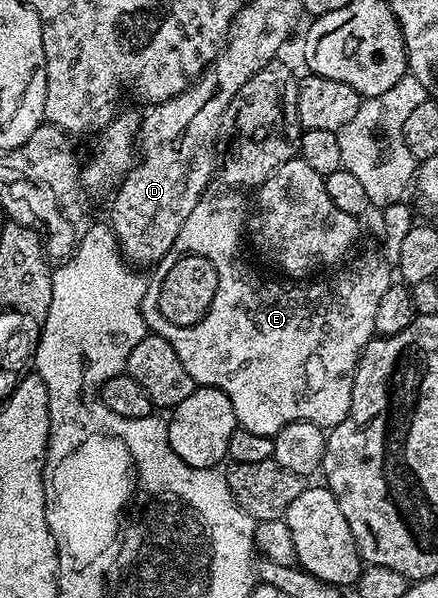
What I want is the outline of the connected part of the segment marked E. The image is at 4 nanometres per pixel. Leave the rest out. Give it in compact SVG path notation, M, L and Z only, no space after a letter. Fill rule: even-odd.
M213 189L202 195L187 221L183 221L183 229L179 229L179 237L175 237L175 245L171 245L168 257L152 268L141 306L146 328L167 340L175 353L179 353L179 361L183 361L183 369L191 373L194 384L227 393L240 430L274 436L288 423L299 421L318 423L322 429L331 429L336 423L342 423L351 409L353 375L357 372L362 351L374 338L375 312L383 293L387 293L391 285L391 267L375 253L350 258L349 267L342 266L342 271L331 276L326 283L285 288L277 283L264 283L245 260L245 251L241 248L241 238L247 235L247 211L245 215L245 199L241 196L244 194L237 189L220 190ZM181 253L199 253L208 256L213 264L217 263L220 288L207 321L174 329L157 311L157 291L161 274L171 264L169 258Z

